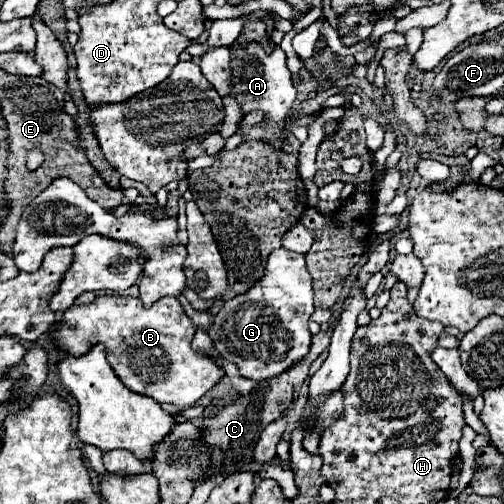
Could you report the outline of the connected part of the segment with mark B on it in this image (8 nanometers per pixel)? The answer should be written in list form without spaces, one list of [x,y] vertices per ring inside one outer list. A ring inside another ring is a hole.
[[[114,294],[98,296],[84,306],[70,306],[54,330],[54,340],[70,354],[84,354],[90,344],[102,342],[110,366],[132,392],[150,396],[160,404],[168,402],[188,408],[226,374],[210,356],[190,348],[194,332],[196,326],[186,316],[178,298],[166,296],[154,302],[154,306],[144,308],[140,298]]]

